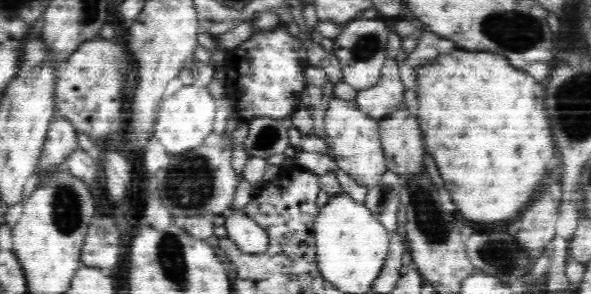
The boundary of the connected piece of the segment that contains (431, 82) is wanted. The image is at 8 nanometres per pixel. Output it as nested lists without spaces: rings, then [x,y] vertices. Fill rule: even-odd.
[[[455,51],[451,55],[439,55],[431,65],[421,65],[419,71],[417,71],[417,88],[415,90],[419,95],[419,105],[421,105],[419,107],[419,125],[421,125],[421,131],[425,135],[427,151],[437,161],[439,173],[443,177],[445,187],[451,193],[451,199],[455,201],[459,213],[467,221],[503,221],[503,219],[509,219],[509,217],[517,215],[523,207],[527,207],[527,203],[531,203],[531,199],[535,197],[535,191],[539,191],[539,187],[543,185],[543,179],[547,175],[547,165],[555,157],[553,137],[551,137],[549,119],[547,119],[547,113],[545,113],[545,103],[543,103],[545,101],[545,87],[543,87],[543,83],[537,83],[531,75],[511,67],[507,58],[501,57],[501,55]]]

